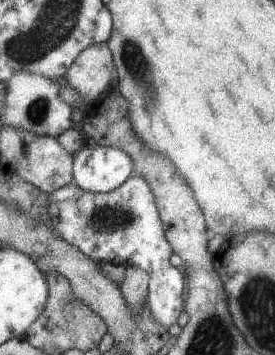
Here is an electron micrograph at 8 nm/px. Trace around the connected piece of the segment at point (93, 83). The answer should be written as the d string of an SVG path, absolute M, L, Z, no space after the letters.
M108 44L89 45L72 62L63 77L81 95L83 104L74 113L74 121L81 122L87 103L99 99L116 78L115 62Z

